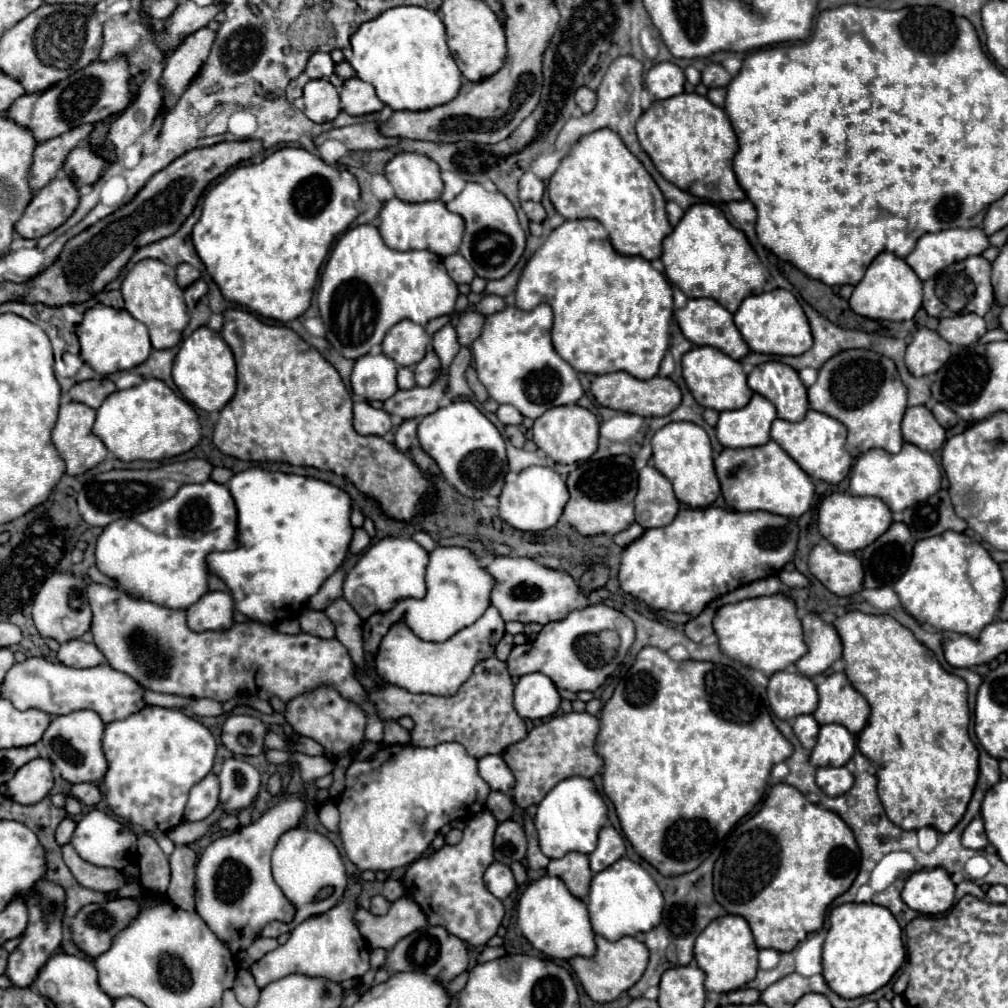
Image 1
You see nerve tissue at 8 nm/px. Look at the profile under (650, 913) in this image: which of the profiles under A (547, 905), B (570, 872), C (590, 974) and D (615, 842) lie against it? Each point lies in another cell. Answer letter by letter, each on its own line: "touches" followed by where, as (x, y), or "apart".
A: touches (589, 918)
B: touches (589, 887)
C: touches (616, 939)
D: touches (609, 865)

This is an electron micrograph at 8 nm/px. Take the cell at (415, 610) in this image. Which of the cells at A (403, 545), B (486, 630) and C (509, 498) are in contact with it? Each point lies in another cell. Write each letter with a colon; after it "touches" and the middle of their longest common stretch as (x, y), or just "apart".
A: touches (406, 597)
B: touches (425, 639)
C: apart

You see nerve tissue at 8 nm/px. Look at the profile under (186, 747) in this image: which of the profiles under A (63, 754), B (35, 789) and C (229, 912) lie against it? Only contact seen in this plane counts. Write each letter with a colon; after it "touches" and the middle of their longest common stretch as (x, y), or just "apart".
A: touches (104, 754)
B: apart
C: apart

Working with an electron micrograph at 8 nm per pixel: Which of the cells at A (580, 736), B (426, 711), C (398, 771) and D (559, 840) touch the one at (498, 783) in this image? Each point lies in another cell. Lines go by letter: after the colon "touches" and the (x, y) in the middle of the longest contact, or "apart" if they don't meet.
A: touches (510, 771)
B: touches (489, 754)
C: touches (481, 777)
D: apart

